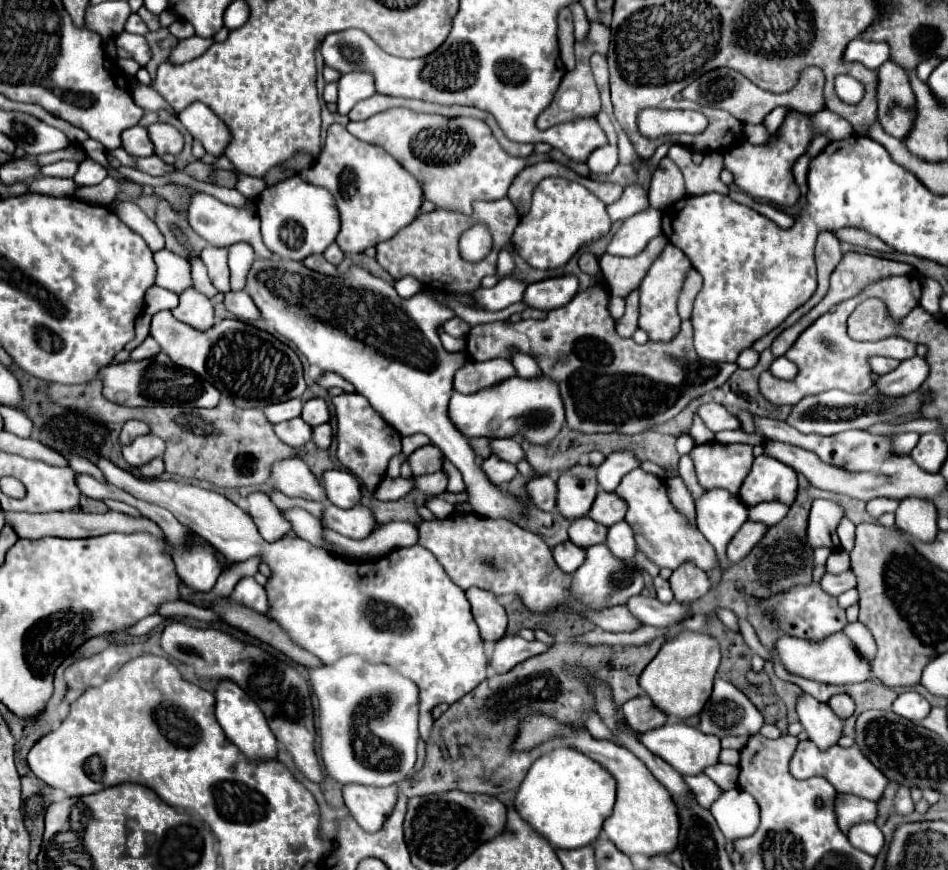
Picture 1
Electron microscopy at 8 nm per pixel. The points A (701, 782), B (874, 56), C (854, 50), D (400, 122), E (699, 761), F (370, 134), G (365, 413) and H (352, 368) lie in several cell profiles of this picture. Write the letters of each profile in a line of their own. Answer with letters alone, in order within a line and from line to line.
A
B C
D F
E
G
H

